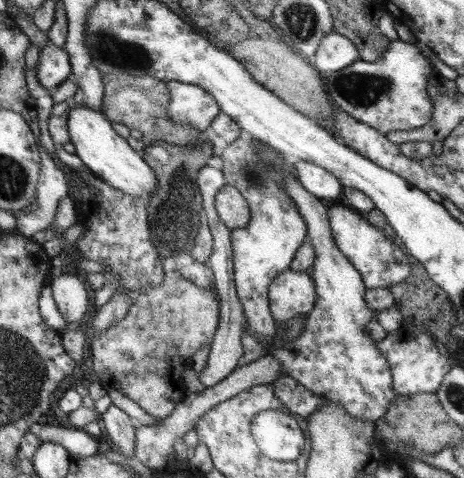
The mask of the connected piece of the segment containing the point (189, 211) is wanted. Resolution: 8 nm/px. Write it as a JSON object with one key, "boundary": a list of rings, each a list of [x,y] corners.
{"boundary":[[[209,140],[197,147],[179,147],[165,142],[149,142],[142,152],[147,164],[157,175],[158,187],[149,198],[149,223],[151,241],[156,245],[161,259],[174,254],[190,252],[204,222],[202,194],[198,187],[198,172],[206,166],[214,155],[213,144]]]}

